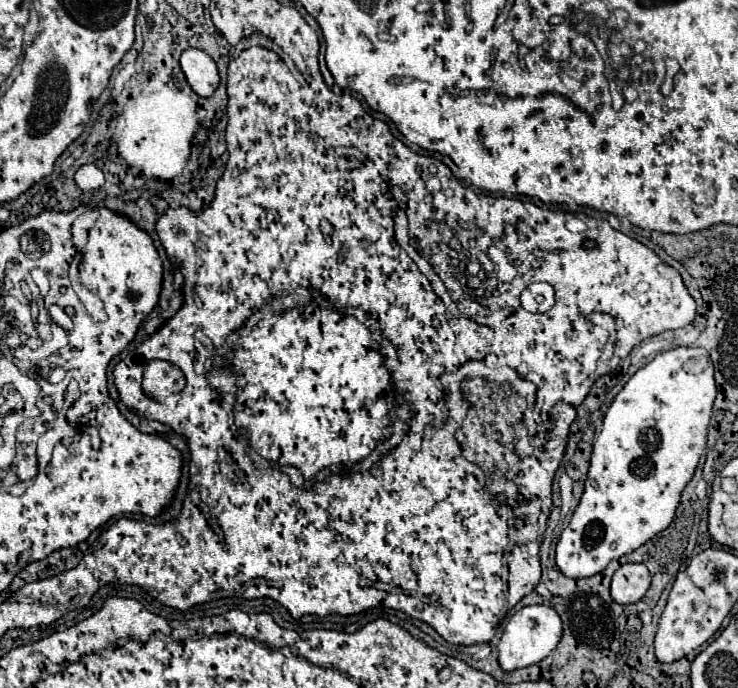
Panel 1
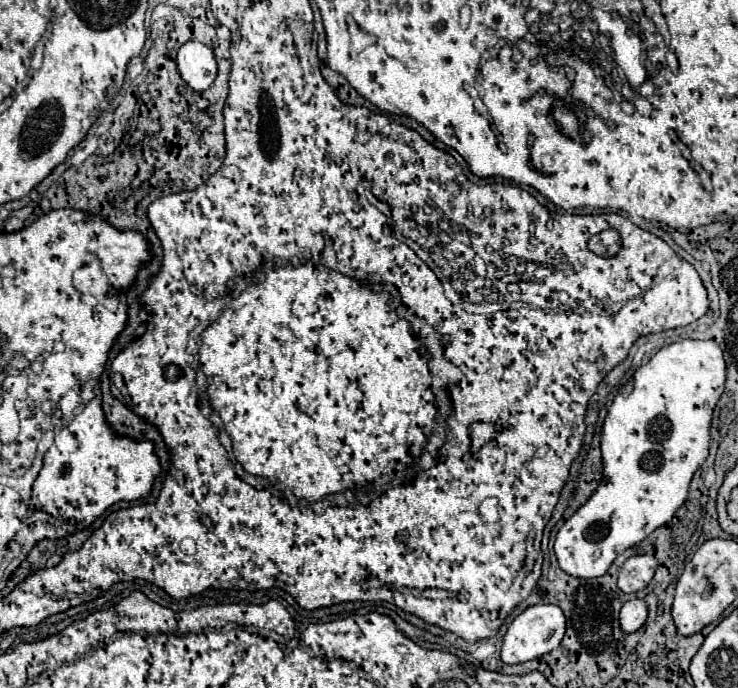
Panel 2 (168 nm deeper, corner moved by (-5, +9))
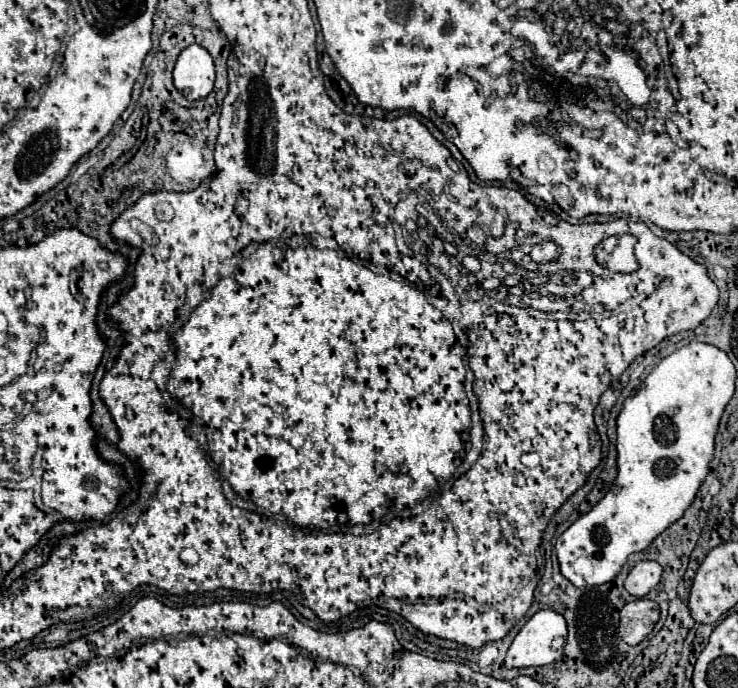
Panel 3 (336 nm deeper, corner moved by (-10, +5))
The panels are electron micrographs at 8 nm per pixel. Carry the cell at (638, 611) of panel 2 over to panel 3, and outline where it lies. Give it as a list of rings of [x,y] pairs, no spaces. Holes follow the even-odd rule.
[[[640,598],[628,602],[620,610],[620,638],[630,646],[640,644],[652,632],[658,618],[660,618],[660,608],[654,600]]]

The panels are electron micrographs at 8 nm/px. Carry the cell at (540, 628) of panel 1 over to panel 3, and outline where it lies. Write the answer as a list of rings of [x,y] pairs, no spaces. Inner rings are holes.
[[[554,610],[536,612],[516,634],[506,652],[506,668],[546,666],[562,656],[566,642],[566,620]]]

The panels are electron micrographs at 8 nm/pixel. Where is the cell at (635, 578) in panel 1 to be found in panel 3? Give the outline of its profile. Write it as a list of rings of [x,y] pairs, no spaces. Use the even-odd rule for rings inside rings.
[[[638,562],[630,570],[624,586],[634,598],[644,598],[660,582],[660,574],[662,568],[658,562]]]

